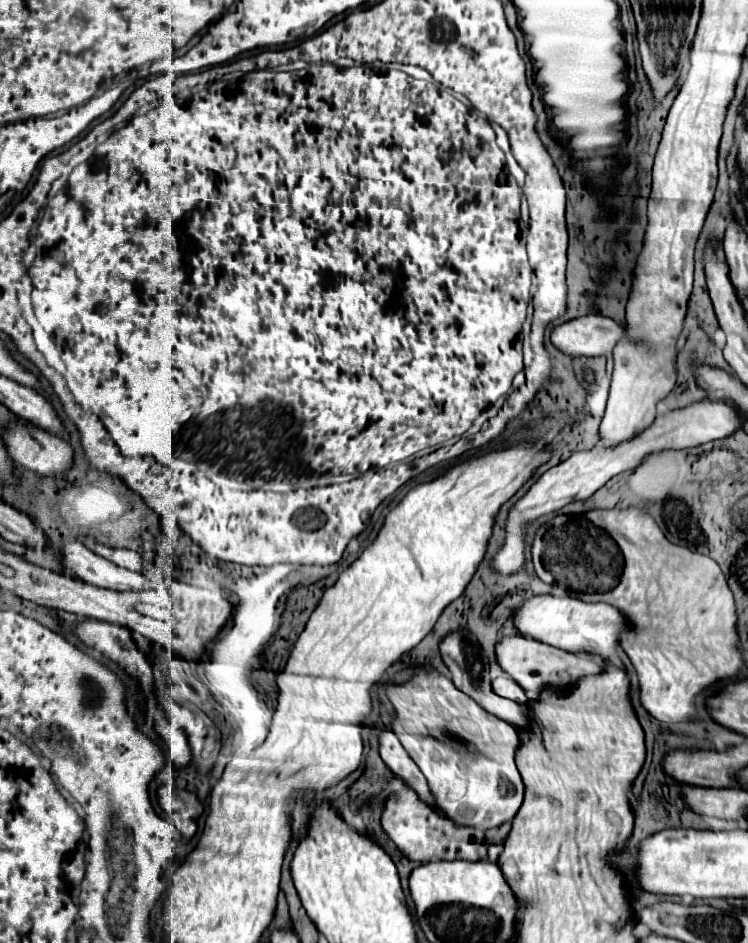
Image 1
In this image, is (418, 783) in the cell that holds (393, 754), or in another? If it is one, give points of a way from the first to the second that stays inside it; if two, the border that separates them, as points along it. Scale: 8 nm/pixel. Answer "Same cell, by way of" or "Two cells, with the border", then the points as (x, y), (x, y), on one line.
Same cell, by way of (408, 769)

